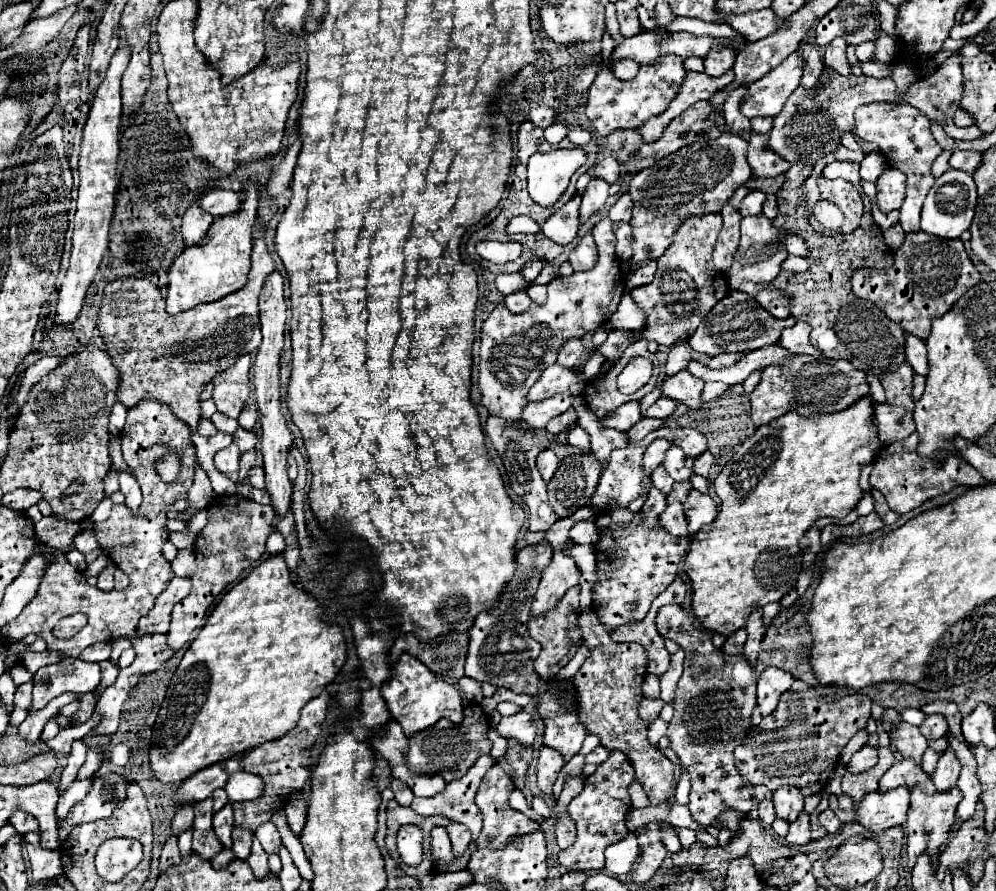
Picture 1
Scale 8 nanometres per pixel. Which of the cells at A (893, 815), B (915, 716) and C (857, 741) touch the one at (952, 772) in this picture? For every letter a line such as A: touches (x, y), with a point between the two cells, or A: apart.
A: apart
B: apart
C: apart

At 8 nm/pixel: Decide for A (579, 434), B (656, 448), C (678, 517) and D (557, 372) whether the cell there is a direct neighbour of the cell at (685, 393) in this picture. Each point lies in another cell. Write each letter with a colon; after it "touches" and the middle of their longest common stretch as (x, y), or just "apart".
A: apart
B: apart
C: apart
D: apart

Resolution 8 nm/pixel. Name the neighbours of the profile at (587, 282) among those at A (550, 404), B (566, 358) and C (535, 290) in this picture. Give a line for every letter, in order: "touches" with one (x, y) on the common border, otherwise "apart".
A: touches (522, 410)
B: touches (565, 343)
C: touches (546, 298)

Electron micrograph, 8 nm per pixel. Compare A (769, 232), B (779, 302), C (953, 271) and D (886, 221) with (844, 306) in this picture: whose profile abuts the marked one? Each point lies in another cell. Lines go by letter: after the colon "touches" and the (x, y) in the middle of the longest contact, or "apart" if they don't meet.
A: touches (775, 277)
B: touches (788, 295)
C: touches (871, 300)
D: touches (878, 226)

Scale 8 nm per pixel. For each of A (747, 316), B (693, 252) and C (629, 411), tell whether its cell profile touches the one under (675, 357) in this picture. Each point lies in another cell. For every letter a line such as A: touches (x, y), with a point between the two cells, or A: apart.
A: touches (687, 341)
B: touches (678, 339)
C: apart

